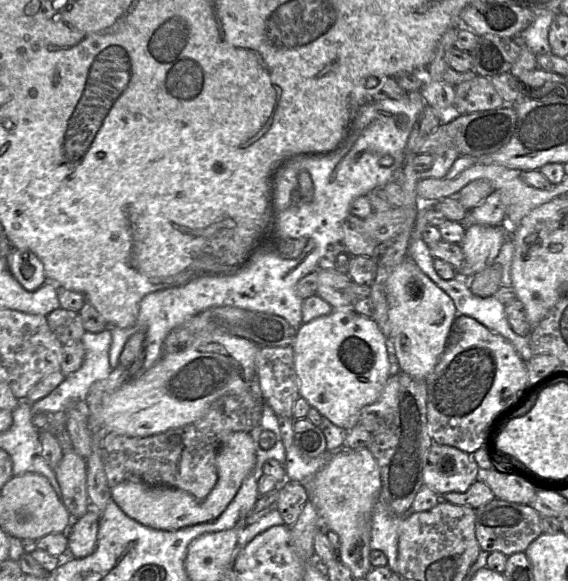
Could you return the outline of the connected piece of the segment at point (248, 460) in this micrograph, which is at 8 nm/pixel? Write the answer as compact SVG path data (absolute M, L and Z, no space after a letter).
M232 432L222 438L215 459L217 483L204 499L166 486L149 486L137 481L124 481L110 489L111 499L131 519L157 530L174 531L218 518L233 500L243 480L256 464L254 442L249 432Z

